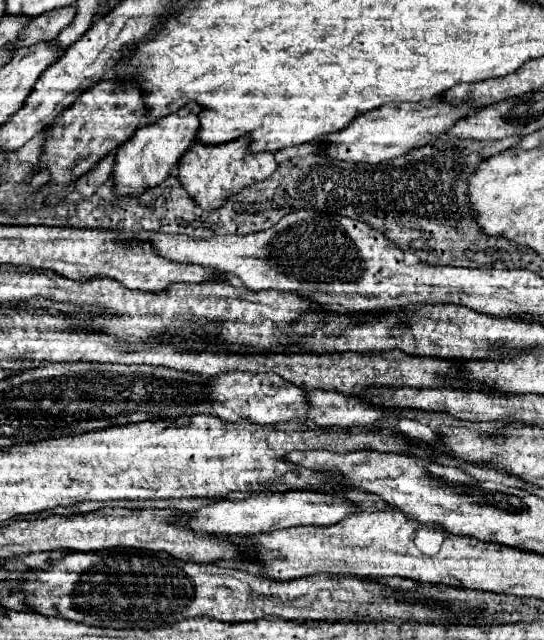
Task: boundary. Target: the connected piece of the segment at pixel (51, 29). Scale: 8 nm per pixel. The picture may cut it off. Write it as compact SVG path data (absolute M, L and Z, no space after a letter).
M75 6L71 8L57 8L55 12L45 12L43 16L37 16L35 20L31 20L19 34L17 42L7 44L7 50L19 50L23 46L33 46L45 40L55 40L57 34L69 26L75 18Z

